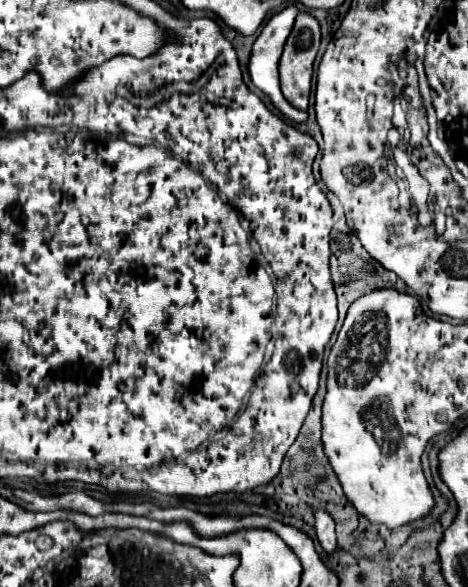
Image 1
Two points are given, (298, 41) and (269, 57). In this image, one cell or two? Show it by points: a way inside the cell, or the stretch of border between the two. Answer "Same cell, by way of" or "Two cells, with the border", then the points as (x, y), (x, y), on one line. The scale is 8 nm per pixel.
Two cells, with the border (300, 12), (295, 19), (293, 30), (285, 43), (278, 70), (280, 88), (285, 99), (298, 110), (307, 112)

